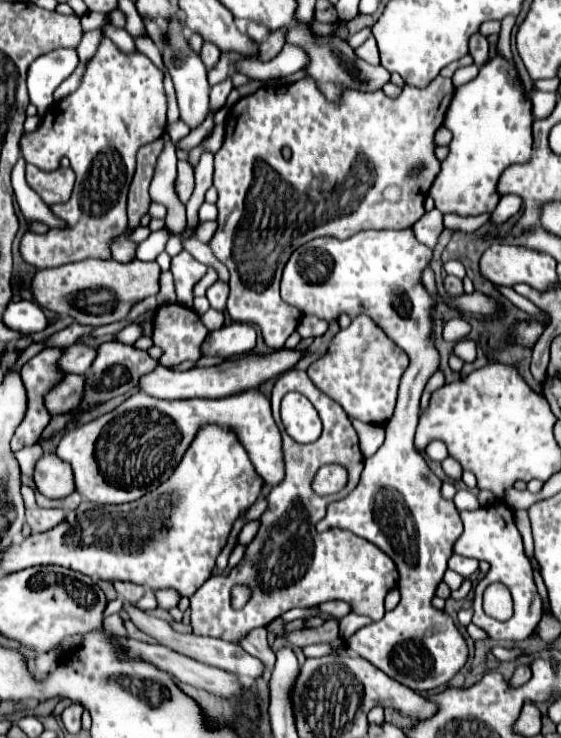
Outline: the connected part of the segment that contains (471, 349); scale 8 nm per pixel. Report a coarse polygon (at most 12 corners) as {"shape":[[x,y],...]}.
{"shape":[[463,339],[455,345],[455,353],[461,361],[473,363],[477,345]]}

